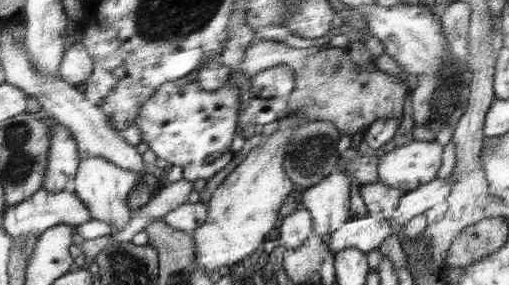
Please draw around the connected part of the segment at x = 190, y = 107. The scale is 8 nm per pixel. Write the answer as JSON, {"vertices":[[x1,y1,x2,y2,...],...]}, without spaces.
{"vertices":[[186,77,164,84,141,108,136,120,141,139,156,158,166,160,170,166,182,166,183,180,202,184,214,174,206,168,206,158,214,152,226,152,236,134,236,120,242,104,240,91,230,82,218,90,206,90]]}

